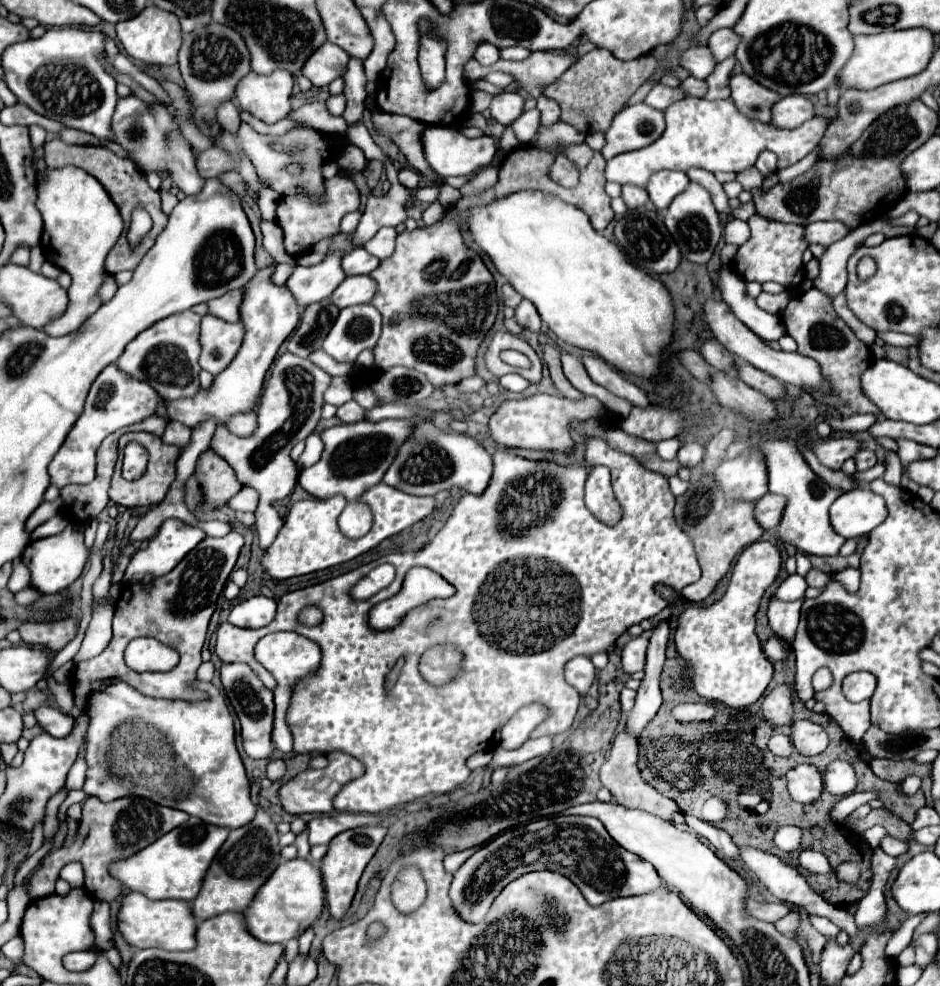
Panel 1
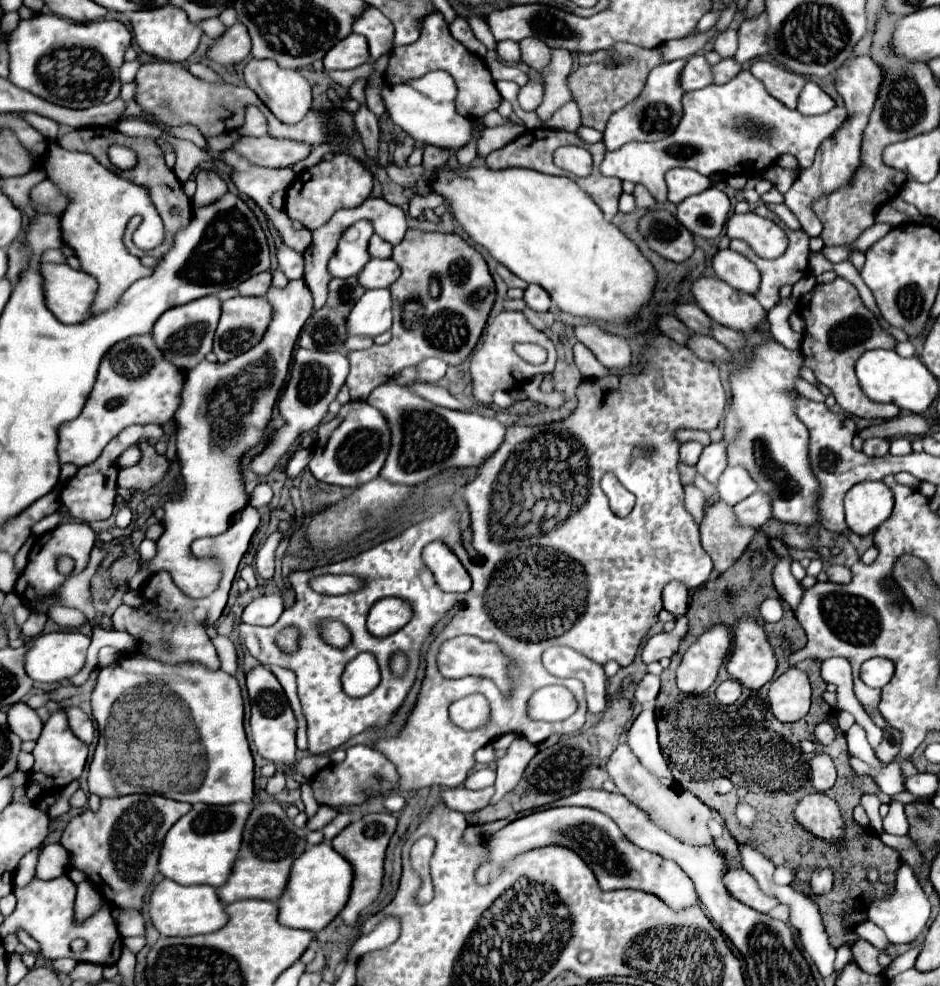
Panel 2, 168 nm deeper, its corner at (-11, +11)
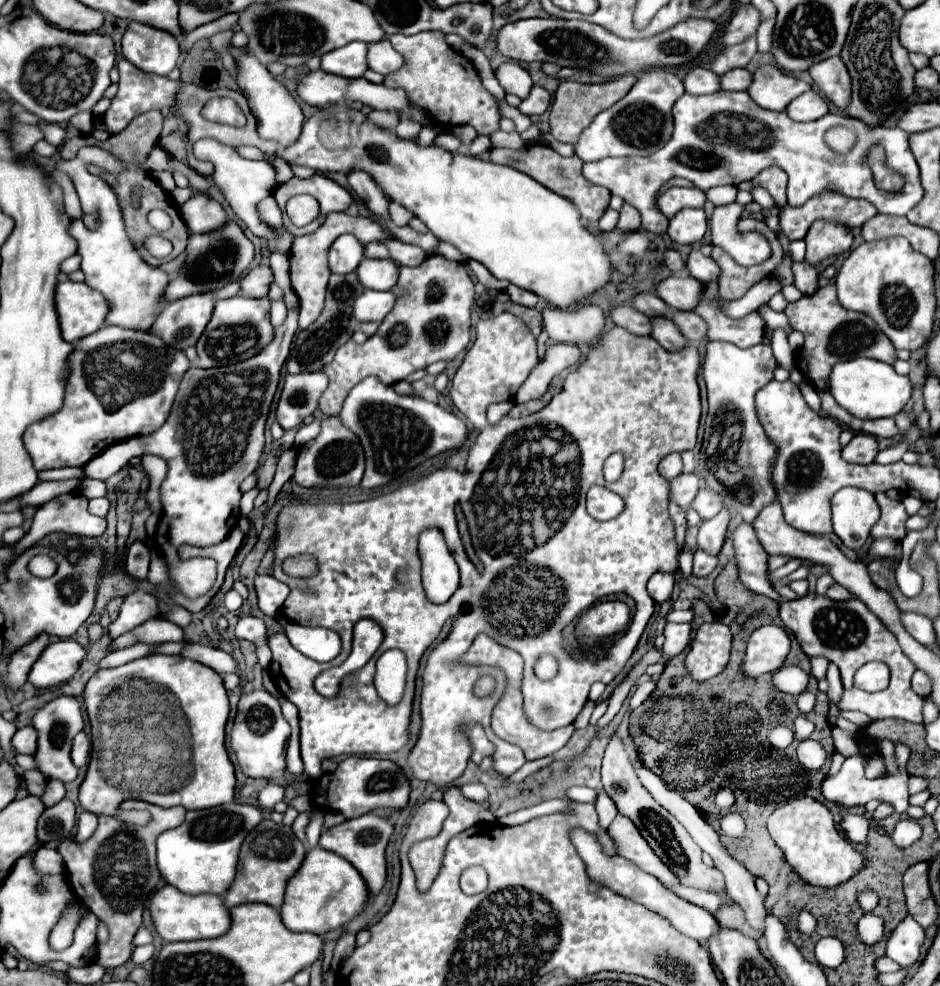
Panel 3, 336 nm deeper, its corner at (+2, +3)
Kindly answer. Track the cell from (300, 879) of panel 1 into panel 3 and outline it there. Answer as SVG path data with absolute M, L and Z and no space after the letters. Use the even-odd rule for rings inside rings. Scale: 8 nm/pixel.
M320 846L308 850L300 870L290 878L286 888L286 900L280 908L282 922L292 932L314 932L326 934L334 928L354 920L370 904L370 894L360 872L344 858L328 852Z

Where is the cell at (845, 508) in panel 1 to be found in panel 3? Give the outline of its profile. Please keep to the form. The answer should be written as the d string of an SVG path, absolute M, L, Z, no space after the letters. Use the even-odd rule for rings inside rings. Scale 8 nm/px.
M842 488L832 498L834 532L852 550L860 550L868 542L870 530L878 518L880 508L872 492L860 488Z

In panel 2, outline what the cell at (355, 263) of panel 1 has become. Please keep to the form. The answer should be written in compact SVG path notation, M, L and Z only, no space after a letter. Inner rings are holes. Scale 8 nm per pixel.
M373 234L369 240L369 254L371 258L391 258L391 250L393 246L389 242L385 242L381 236Z

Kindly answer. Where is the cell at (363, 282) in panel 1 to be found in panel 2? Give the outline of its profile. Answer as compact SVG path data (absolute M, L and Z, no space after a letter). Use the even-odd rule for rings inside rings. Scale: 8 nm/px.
M391 258L369 260L365 264L365 268L357 274L357 280L365 290L369 290L369 288L389 288L397 278L399 278L399 266Z

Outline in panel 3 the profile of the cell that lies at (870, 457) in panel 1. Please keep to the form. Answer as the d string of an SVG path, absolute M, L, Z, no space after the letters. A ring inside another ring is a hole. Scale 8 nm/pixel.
M856 434L842 450L844 460L850 464L872 464L876 456L876 440L870 434Z

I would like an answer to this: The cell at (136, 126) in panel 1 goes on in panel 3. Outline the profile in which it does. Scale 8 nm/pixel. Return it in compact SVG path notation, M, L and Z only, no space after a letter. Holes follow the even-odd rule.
M196 192L186 204L182 204L180 212L182 212L186 226L194 234L212 232L212 230L228 224L228 214L224 212L224 208L216 200L212 200L206 194L200 194L200 192Z

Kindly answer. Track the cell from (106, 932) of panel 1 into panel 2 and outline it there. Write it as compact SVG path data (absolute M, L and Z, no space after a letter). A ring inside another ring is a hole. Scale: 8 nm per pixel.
M113 908L111 912L113 920L117 922L117 930L119 934L125 938L125 936L143 936L145 932L145 926L143 926L143 918L139 912L133 912L133 910L119 910L119 908Z

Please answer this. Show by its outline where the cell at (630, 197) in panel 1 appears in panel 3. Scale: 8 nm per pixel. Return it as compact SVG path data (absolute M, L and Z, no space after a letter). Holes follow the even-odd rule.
M624 204L620 208L620 218L618 218L616 228L622 230L622 232L638 230L640 228L640 214L638 214L638 210L634 206L630 206L630 204Z

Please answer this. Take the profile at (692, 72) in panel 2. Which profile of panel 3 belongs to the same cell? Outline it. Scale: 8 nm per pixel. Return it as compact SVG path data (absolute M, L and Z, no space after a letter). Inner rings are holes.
M692 68L684 78L684 88L690 94L714 94L720 90L720 76L706 68Z

